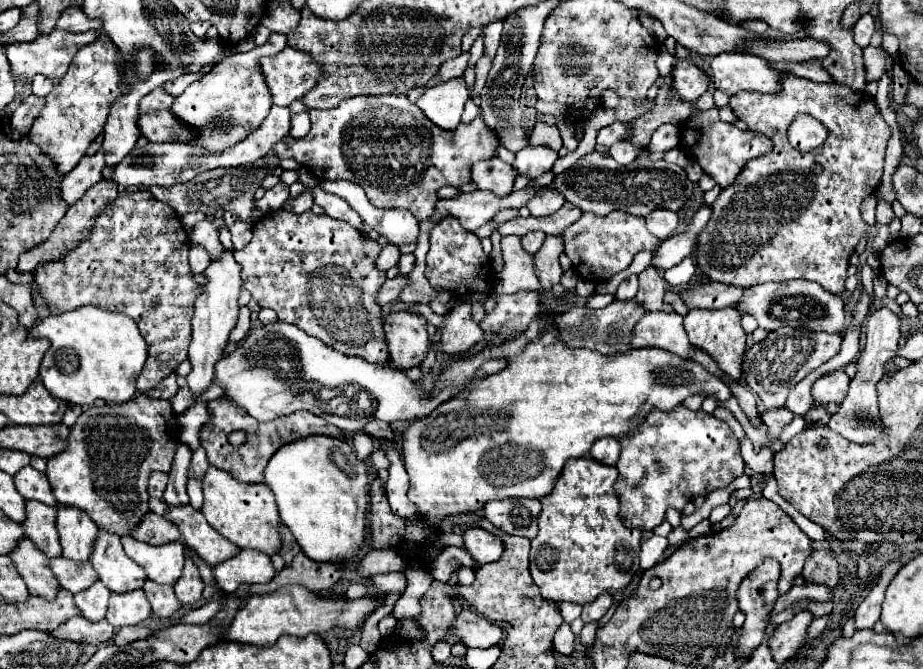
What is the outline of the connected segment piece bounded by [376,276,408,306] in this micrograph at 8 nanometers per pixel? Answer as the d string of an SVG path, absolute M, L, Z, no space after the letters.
M396 276L394 280L386 280L376 294L376 304L386 306L388 302L394 302L396 296L400 294L400 290L406 286L406 282L408 282L406 276Z

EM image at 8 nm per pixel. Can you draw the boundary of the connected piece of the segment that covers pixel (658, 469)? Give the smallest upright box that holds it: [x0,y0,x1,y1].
[614,404,744,530]

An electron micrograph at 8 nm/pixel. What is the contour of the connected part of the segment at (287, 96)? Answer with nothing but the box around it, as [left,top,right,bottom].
[260,48,320,106]

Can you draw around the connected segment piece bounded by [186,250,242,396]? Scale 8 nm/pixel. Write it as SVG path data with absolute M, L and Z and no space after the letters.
M224 250L220 260L212 262L204 276L208 278L208 284L204 286L204 294L196 300L196 312L192 318L192 344L188 352L188 360L192 364L192 372L186 376L188 388L194 396L200 396L206 392L212 384L216 362L224 356L224 348L228 344L228 336L238 320L238 292L242 286L240 278L240 264L236 264L232 252Z

